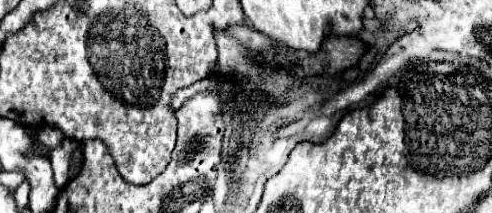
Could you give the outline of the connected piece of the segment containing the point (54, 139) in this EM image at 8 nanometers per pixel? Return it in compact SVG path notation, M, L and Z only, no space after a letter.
M44 127L40 133L38 133L38 141L42 143L42 145L46 145L50 151L52 149L56 149L62 141L64 141L64 133L58 129L58 127Z

